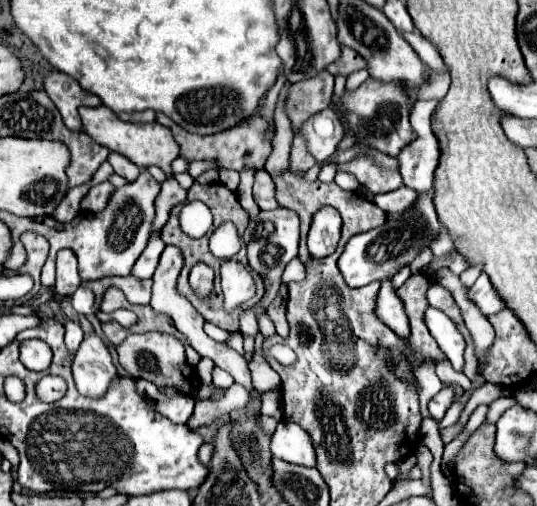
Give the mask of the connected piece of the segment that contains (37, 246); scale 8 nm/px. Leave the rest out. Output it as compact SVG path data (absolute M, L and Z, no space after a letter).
M24 232L20 240L24 242L24 248L28 252L28 262L30 262L20 272L36 278L36 292L38 292L38 288L40 288L40 268L46 262L50 244L48 244L46 238L42 238L40 234L34 234L34 232Z

